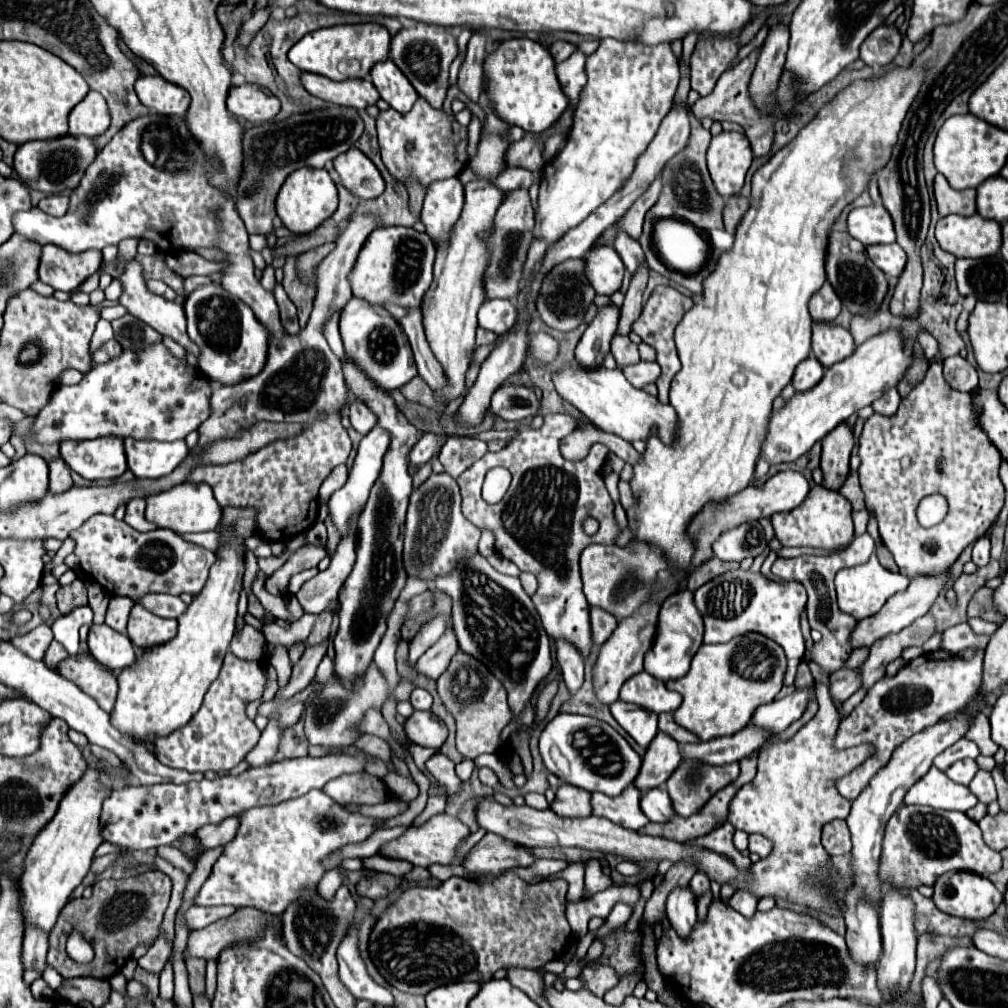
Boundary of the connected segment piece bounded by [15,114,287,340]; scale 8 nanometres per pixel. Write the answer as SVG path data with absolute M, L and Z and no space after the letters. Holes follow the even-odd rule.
M147 114L133 122L129 122L95 158L95 162L87 168L81 184L71 194L71 206L65 216L45 216L43 210L33 206L27 212L15 214L15 232L25 236L31 242L39 242L39 246L55 244L61 246L67 252L85 252L89 248L103 250L109 244L119 244L123 238L145 238L153 240L158 249L165 252L168 248L187 250L193 252L197 248L219 248L227 254L227 270L221 278L221 284L225 290L241 298L251 310L255 312L257 320L265 326L269 340L287 336L287 330L283 328L279 320L279 308L275 302L275 296L267 292L261 282L255 278L253 260L249 256L249 234L243 226L243 220L239 218L233 200L227 194L221 194L217 188L213 188L203 172L203 154L199 150L197 140L191 136L191 132L185 126L185 120L171 120L167 116L159 114ZM211 208L217 208L219 214L209 214ZM215 218L221 220L223 232L217 232Z

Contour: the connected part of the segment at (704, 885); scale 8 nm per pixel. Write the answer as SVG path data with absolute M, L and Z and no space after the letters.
M699 870L699 872L691 878L689 886L693 886L691 890L695 892L695 896L701 896L703 892L707 892L707 890L709 890L709 876L707 876L703 870Z

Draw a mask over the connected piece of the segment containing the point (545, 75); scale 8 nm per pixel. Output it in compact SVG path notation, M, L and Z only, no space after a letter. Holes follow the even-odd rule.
M513 38L501 42L499 48L485 58L483 72L487 76L487 92L497 116L511 126L521 126L525 132L545 132L569 106L555 74L555 60L545 46L529 38ZM509 52L513 58L507 58Z

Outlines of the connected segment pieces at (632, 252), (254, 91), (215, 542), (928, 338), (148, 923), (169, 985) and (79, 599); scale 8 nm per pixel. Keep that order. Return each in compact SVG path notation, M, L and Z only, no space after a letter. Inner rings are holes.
M617 230L617 236L611 240L611 246L615 248L615 252L621 256L625 268L633 274L637 270L637 266L643 262L643 250L639 246L637 240L631 240L631 236L623 230Z
M233 86L227 96L227 110L253 124L263 124L279 114L279 100L261 86Z
M201 532L201 534L183 534L185 540L191 540L195 544L203 544L209 550L217 550L221 546L221 534L219 532Z
M921 330L921 332L919 332L917 342L921 344L921 348L928 360L933 359L939 353L937 340L933 337L933 334L929 334L927 330Z
M147 870L135 878L125 880L95 882L91 898L75 898L61 910L49 934L47 964L51 964L63 978L77 978L77 976L111 978L125 966L137 944L151 942L157 936L159 924L169 904L171 886L173 886L171 878L167 878L167 874L159 870ZM73 928L79 928L95 950L95 960L91 960L89 964L77 964L65 952L65 942Z
M174 952L167 961L159 977L159 996L166 1000L172 1000L174 994L174 972L172 967L172 957Z
M75 580L69 586L61 586L57 592L57 606L61 614L69 614L71 610L87 604L87 588L81 580Z

